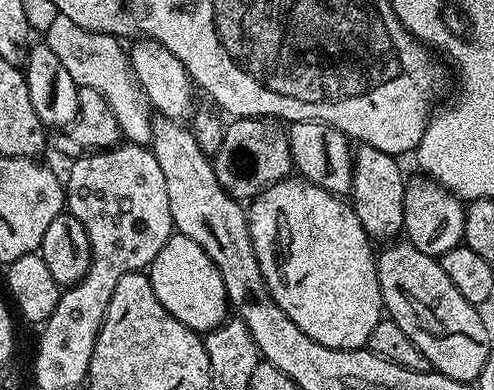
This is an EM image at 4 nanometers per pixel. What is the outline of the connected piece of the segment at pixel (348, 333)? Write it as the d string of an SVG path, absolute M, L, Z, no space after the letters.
M291 176L283 178L281 182L272 184L264 192L256 195L249 203L248 217L250 219L250 239L252 240L252 248L256 252L256 260L260 262L260 272L264 272L264 280L268 284L268 292L272 292L272 300L276 300L276 304L280 304L280 308L284 308L288 320L292 320L292 324L296 324L296 328L300 328L300 332L304 332L304 336L312 336L312 340L316 340L316 344L324 344L328 348L336 348L337 350L363 349L370 341L372 328L376 328L376 324L382 321L384 307L380 292L380 280L378 279L376 250L372 245L371 238L364 232L353 205L349 201L343 200L339 195L330 194L324 188L307 182L301 176Z

